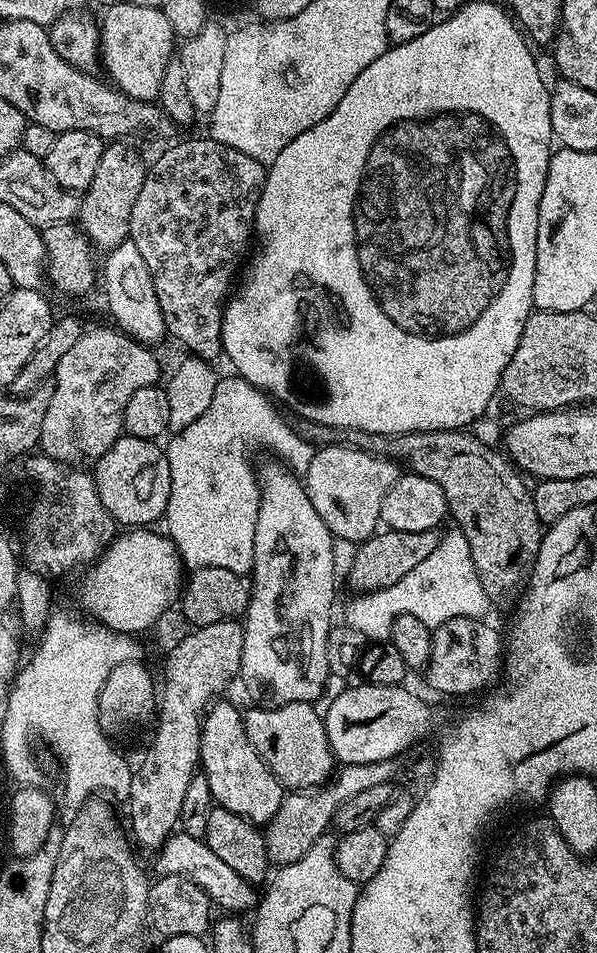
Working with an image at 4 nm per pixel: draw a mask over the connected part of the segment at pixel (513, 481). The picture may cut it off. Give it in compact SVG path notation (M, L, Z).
M297 419L294 427L307 444L313 446L346 444L350 448L357 448L375 456L387 456L389 460L403 465L411 475L430 478L430 482L438 482L438 486L442 486L442 494L446 494L448 516L456 519L455 527L470 546L470 558L474 558L474 570L478 570L478 582L482 582L482 590L486 590L489 601L517 599L518 593L525 587L528 577L532 575L532 564L540 549L542 525L538 518L538 510L534 510L532 488L527 484L529 481L521 475L516 465L503 451L495 452L490 445L483 444L476 436L471 436L471 431L468 430L403 432L397 436L391 436L353 428L335 428L326 426L322 422L302 419Z

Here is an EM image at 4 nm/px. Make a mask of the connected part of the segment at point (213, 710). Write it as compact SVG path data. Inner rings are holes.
M224 698L217 699L204 714L204 725L200 728L200 768L206 782L210 782L212 799L219 807L257 826L268 825L274 814L278 814L286 789L268 769L258 750L254 750L250 738L246 738L241 709L227 704Z

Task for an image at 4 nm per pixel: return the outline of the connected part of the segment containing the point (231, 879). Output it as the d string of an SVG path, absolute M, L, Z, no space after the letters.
M179 830L168 837L167 842L155 853L157 873L160 876L186 876L200 887L217 909L225 910L230 914L251 913L258 903L257 885L251 884L242 874L238 874L210 846L205 840L194 838L190 834Z

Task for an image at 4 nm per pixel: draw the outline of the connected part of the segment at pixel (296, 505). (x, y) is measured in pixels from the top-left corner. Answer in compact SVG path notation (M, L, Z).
M287 464L259 465L258 479L260 482L260 505L258 506L258 522L254 526L254 562L250 573L250 595L248 598L248 611L242 617L244 626L244 641L242 642L242 658L240 659L239 683L244 683L250 691L256 692L260 684L273 696L276 704L289 704L290 702L316 702L316 699L324 692L324 683L330 679L328 659L326 658L326 638L328 632L334 626L332 620L332 603L336 600L336 552L332 549L334 537L332 531L318 518L318 510L314 510L314 502L310 502L308 491L304 489L301 477L293 472Z

